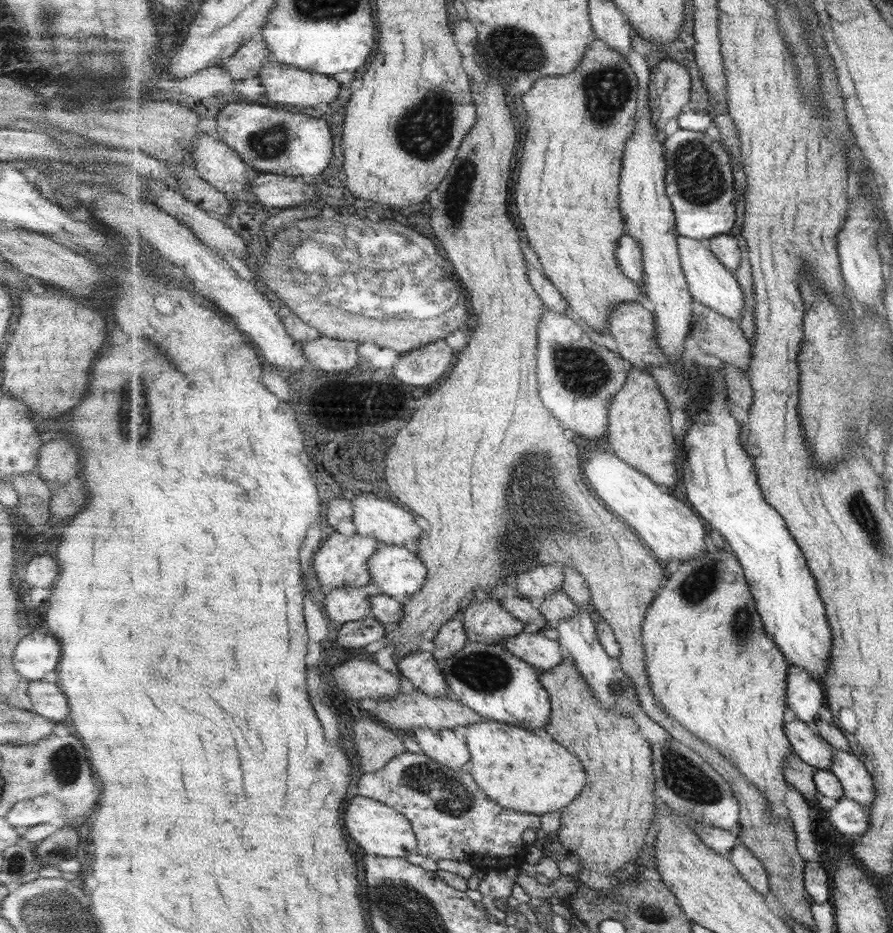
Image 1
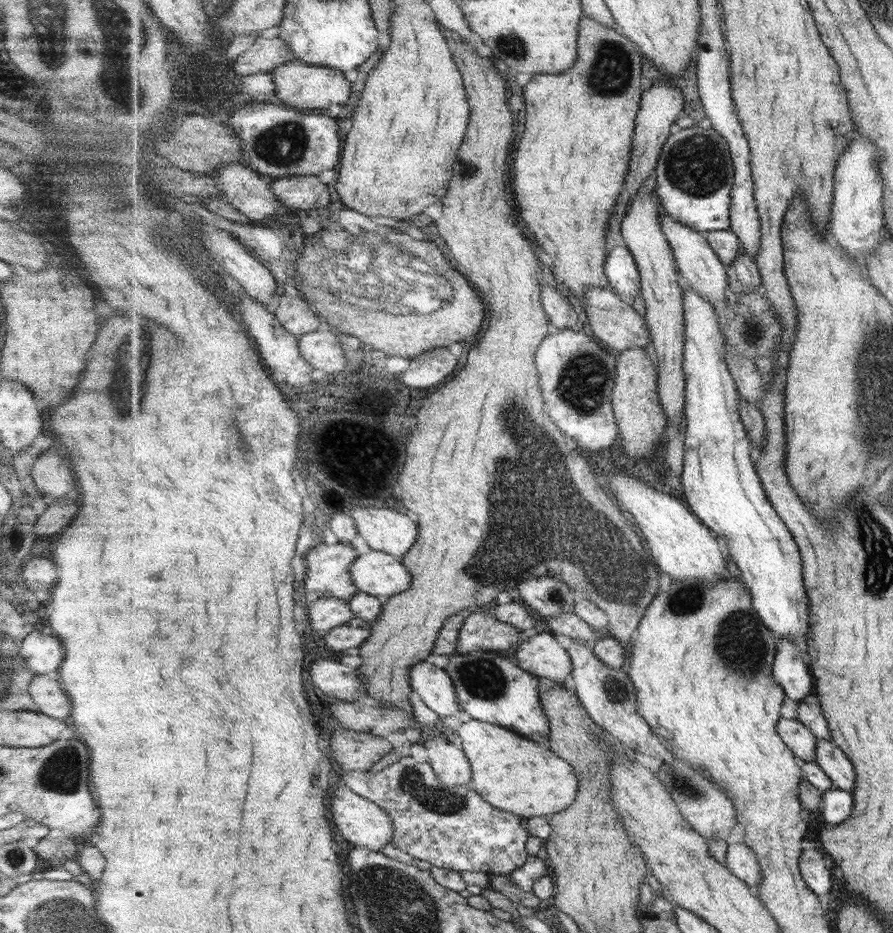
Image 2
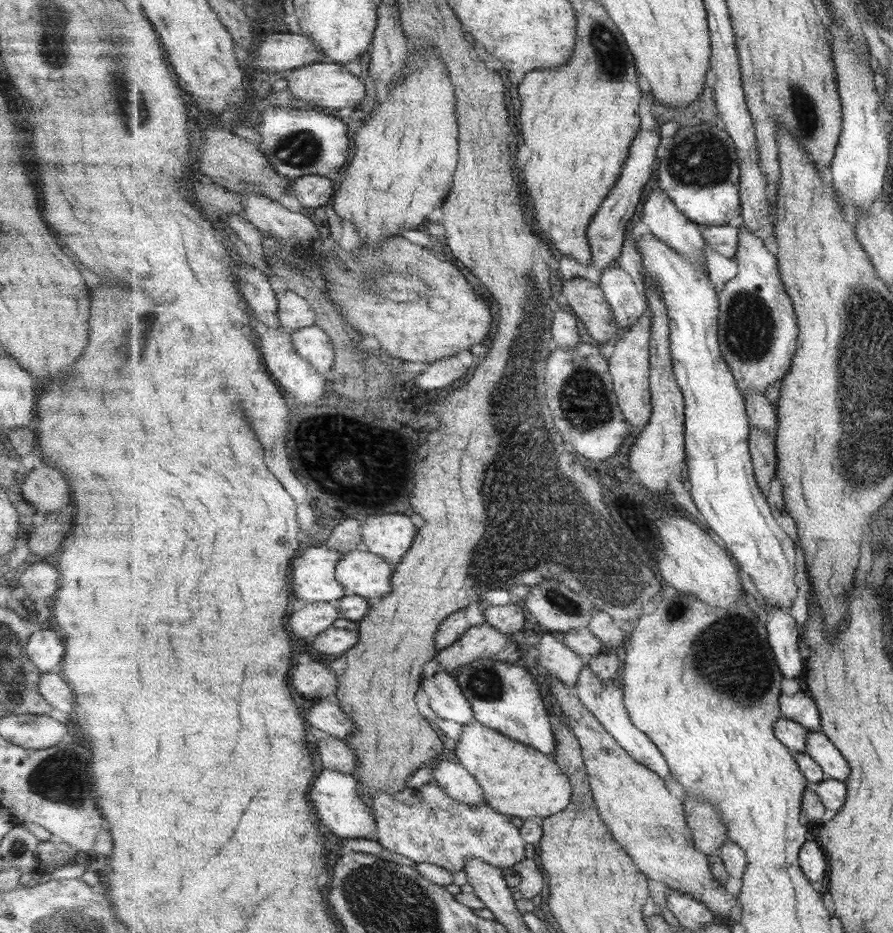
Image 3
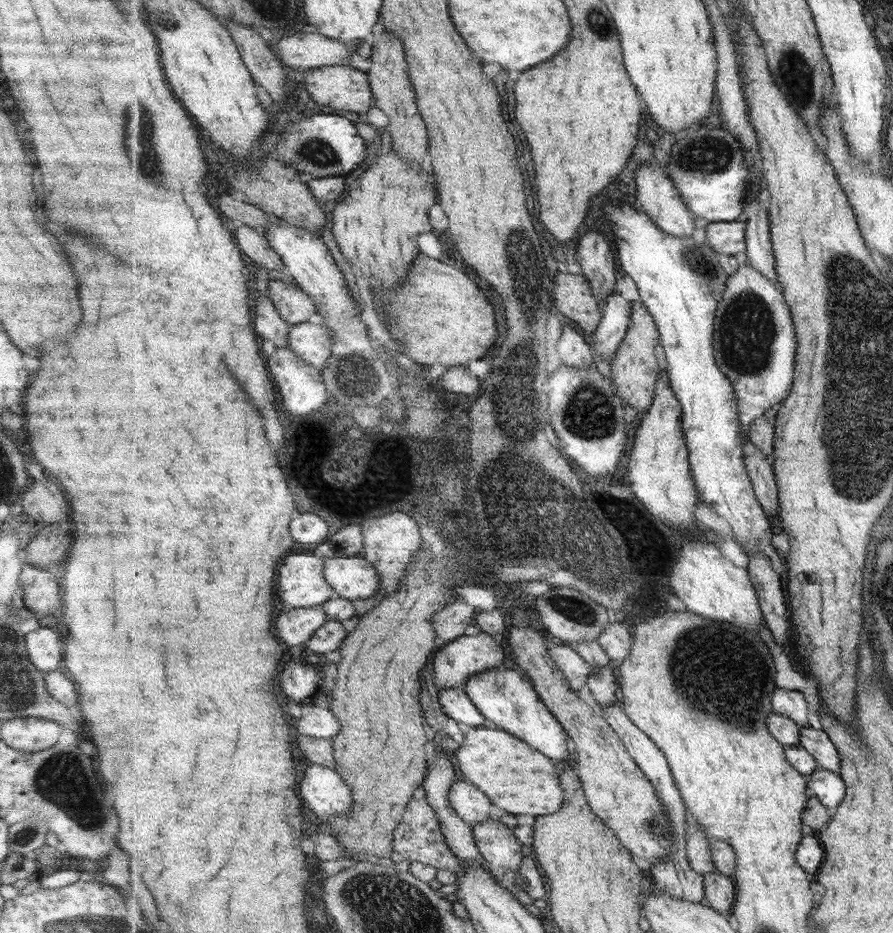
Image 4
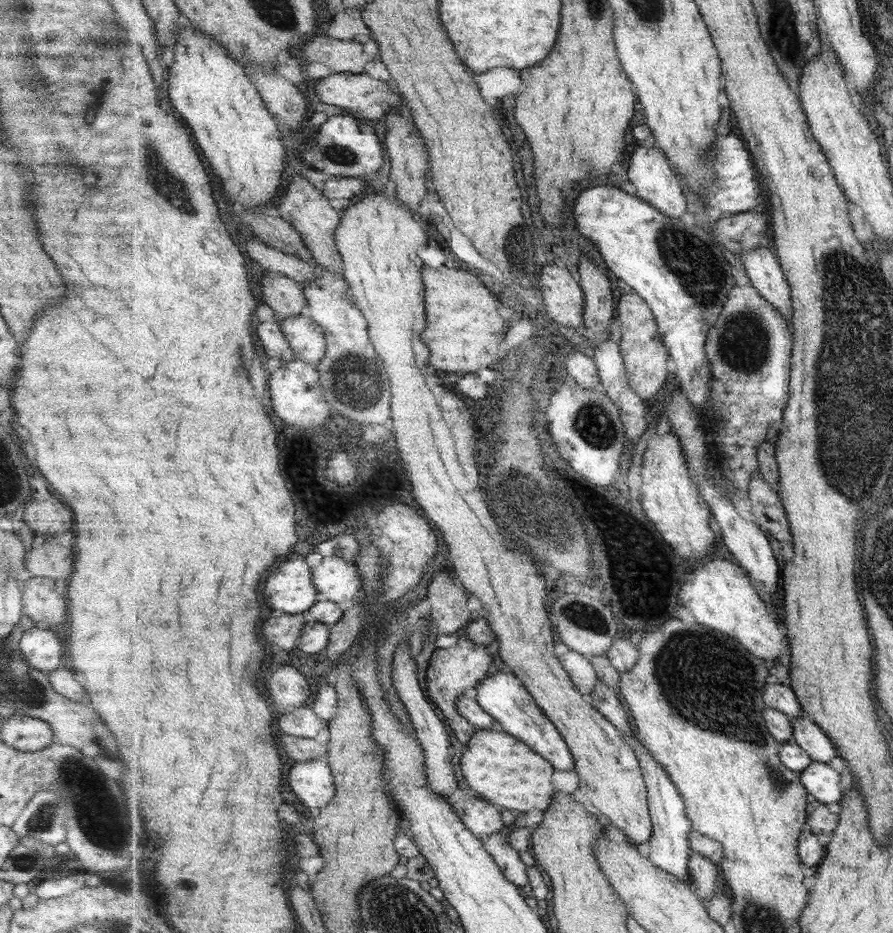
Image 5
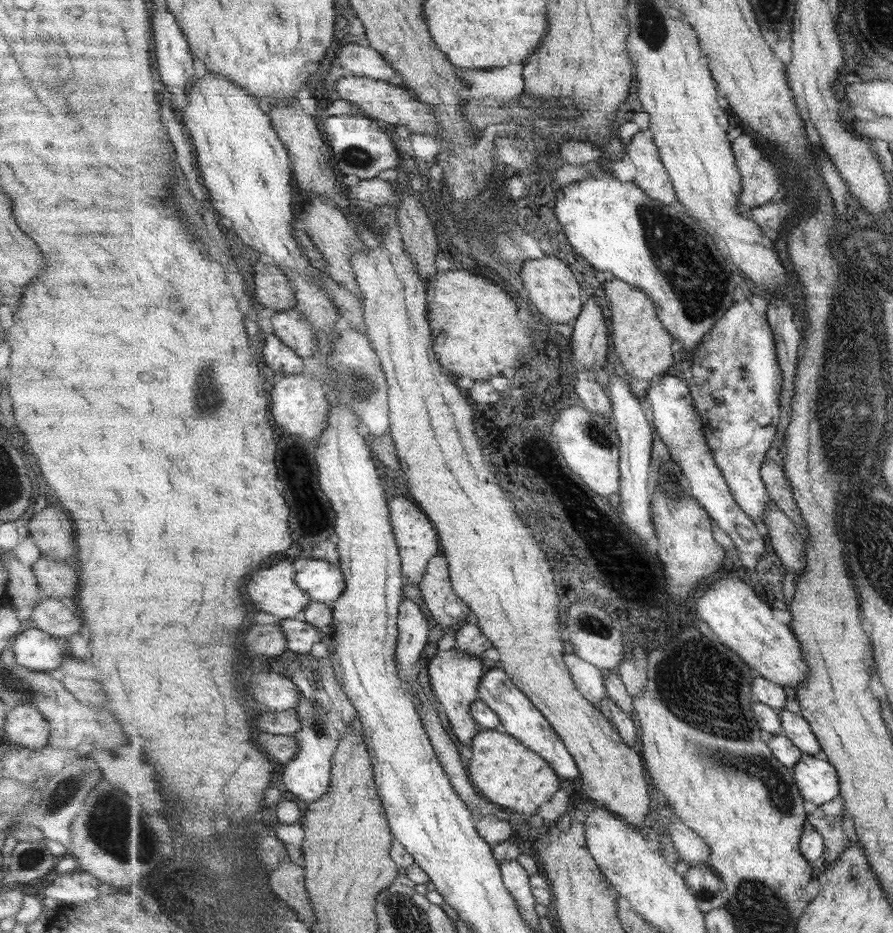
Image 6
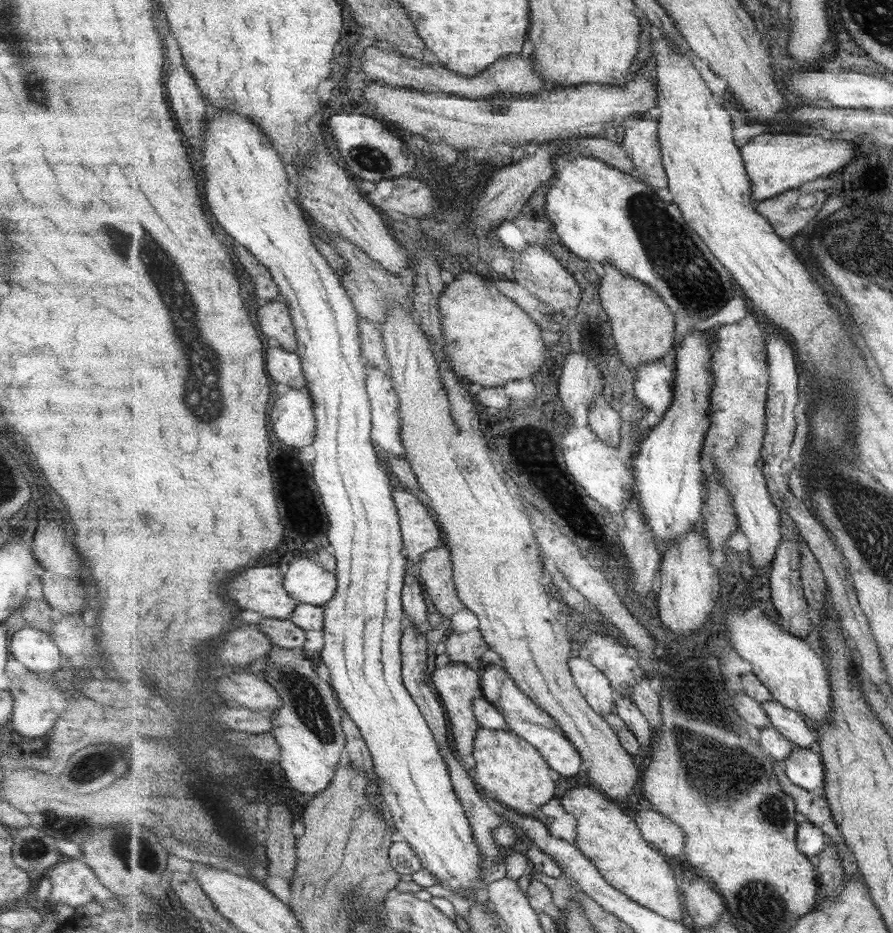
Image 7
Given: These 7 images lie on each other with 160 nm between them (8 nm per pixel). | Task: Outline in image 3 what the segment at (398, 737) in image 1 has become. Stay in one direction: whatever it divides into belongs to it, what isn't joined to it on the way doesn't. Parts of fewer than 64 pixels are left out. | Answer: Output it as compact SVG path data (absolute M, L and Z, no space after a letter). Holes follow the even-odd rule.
M316 734L316 744L322 766L348 775L356 770L357 753L344 741L335 736Z

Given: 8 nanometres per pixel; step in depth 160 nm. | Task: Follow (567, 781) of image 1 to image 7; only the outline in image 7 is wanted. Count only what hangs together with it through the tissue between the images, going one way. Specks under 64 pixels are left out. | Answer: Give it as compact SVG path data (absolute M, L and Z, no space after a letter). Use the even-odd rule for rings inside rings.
M481 727L474 745L473 754L477 758L474 778L489 798L499 800L501 804L519 814L536 816L541 806L557 796L555 788L559 774L549 768L541 752L531 746L527 739L511 730L500 731Z

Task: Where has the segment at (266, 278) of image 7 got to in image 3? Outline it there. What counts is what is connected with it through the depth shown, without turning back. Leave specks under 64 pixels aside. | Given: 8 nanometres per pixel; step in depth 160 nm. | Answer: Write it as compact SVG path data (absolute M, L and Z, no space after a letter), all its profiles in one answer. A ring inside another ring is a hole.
M279 291L278 317L286 330L299 330L316 324L318 317L311 303L295 291Z

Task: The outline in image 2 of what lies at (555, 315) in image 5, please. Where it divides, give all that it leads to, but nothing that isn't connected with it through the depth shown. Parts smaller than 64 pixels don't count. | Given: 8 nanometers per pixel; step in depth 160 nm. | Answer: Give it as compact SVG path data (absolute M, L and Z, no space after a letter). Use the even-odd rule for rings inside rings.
M589 287L582 302L590 328L603 346L616 354L635 347L651 348L650 351L652 351L653 345L649 343L647 330L645 330L645 323L647 324L645 315L641 316L631 304L621 301L621 297L614 289Z

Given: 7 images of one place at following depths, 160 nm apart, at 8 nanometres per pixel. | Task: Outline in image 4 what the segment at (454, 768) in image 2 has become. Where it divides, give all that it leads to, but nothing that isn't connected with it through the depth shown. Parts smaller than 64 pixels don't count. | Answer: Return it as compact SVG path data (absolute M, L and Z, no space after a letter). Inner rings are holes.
M457 781L452 786L450 801L458 815L472 827L487 822L496 817L496 808L491 808L493 802L469 782Z

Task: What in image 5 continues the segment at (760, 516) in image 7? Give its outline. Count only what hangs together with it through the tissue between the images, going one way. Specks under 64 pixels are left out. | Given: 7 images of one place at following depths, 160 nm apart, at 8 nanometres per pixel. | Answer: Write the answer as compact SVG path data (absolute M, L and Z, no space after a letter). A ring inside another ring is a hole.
M751 284L745 285L744 287L735 287L730 293L730 298L726 302L724 309L722 310L722 316L715 323L713 329L710 330L708 334L708 339L706 342L706 353L710 358L711 363L711 399L713 399L713 406L715 406L715 411L719 413L719 423L718 429L716 430L715 437L713 441L715 442L715 447L721 451L722 461L722 471L726 474L726 477L734 486L736 486L736 495L741 500L750 500L750 482L754 478L756 472L760 472L758 451L759 447L762 446L763 441L767 438L767 432L769 428L775 426L779 423L781 426L784 423L784 411L790 400L790 388L791 388L791 369L792 369L792 353L794 347L794 334L791 329L791 323L788 322L786 318L770 303L768 300L763 298L763 295Z

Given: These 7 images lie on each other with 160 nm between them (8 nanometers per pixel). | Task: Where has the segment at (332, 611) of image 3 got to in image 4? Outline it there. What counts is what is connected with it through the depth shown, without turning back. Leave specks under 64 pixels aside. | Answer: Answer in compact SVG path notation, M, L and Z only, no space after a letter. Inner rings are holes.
M322 605L290 609L275 619L276 635L283 644L299 646L308 640L329 620Z

